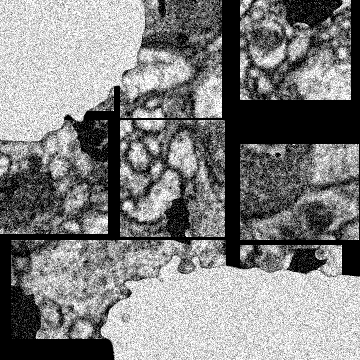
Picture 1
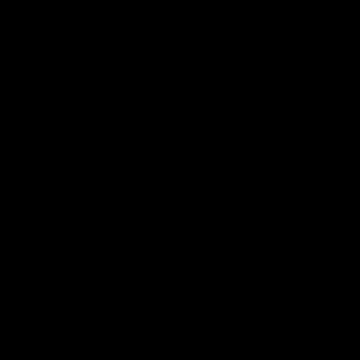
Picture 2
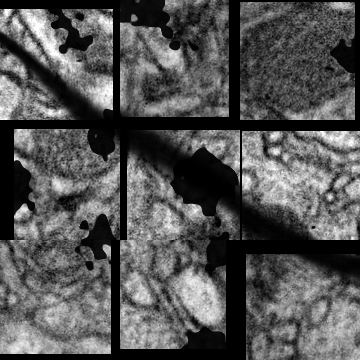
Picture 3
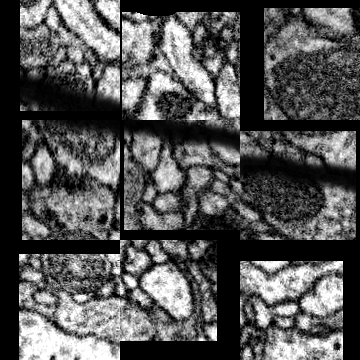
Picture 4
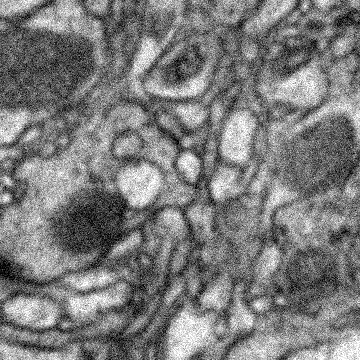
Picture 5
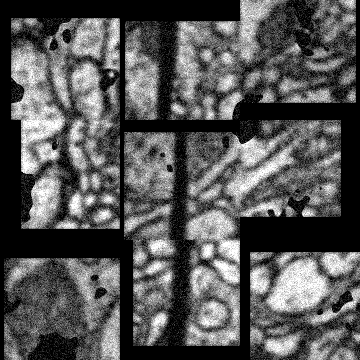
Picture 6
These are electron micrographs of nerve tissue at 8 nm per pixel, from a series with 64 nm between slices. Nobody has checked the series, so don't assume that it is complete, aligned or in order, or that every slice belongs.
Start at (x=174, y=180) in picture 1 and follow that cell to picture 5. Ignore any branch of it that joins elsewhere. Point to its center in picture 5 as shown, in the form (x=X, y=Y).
(x=226, y=183)

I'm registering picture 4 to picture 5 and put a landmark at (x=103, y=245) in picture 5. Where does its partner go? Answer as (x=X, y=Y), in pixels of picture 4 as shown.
(x=263, y=213)

